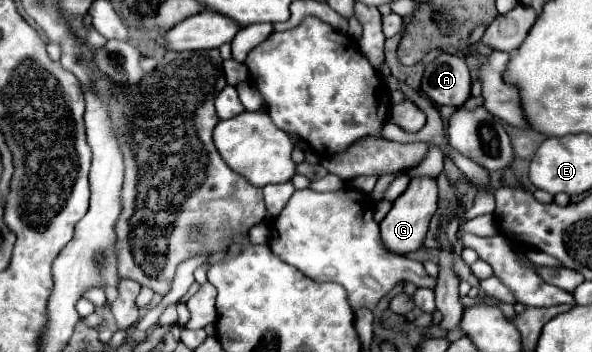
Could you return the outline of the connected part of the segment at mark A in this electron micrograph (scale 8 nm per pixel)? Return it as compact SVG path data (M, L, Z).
M441 53L425 67L419 91L437 105L461 107L471 95L471 75L465 59Z

